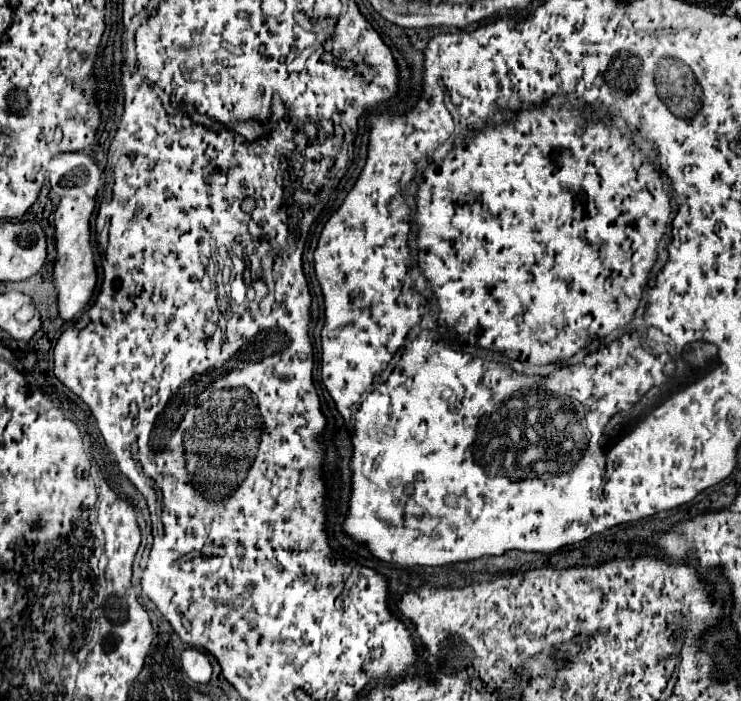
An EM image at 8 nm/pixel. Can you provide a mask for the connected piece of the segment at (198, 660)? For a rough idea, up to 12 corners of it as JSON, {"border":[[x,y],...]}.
{"border":[[182,651],[182,669],[194,683],[208,683],[208,657]]}

